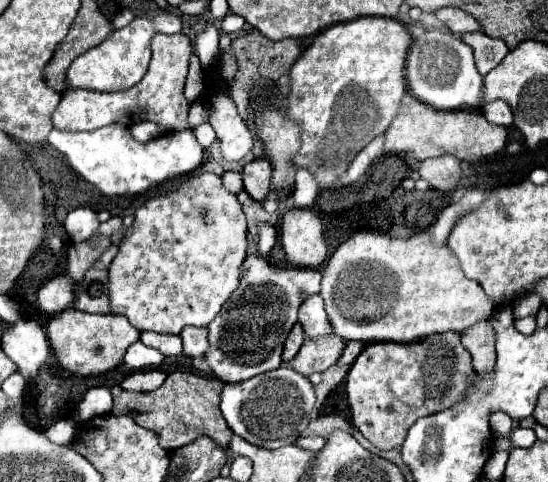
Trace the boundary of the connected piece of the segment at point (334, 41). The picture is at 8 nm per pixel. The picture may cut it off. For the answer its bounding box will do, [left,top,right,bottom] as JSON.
[288,18,410,188]

